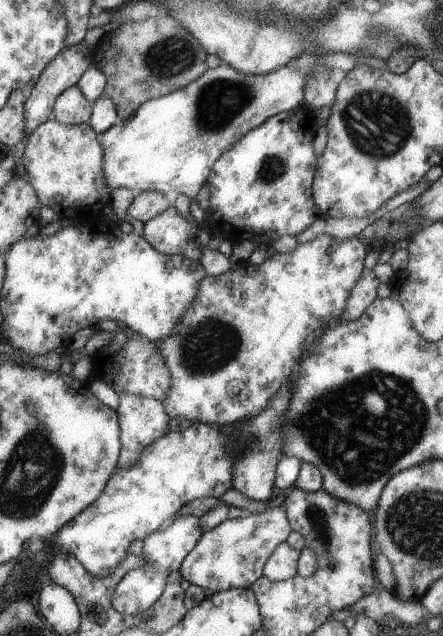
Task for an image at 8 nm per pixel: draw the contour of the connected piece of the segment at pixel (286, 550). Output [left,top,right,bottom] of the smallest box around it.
[264,543,302,582]

